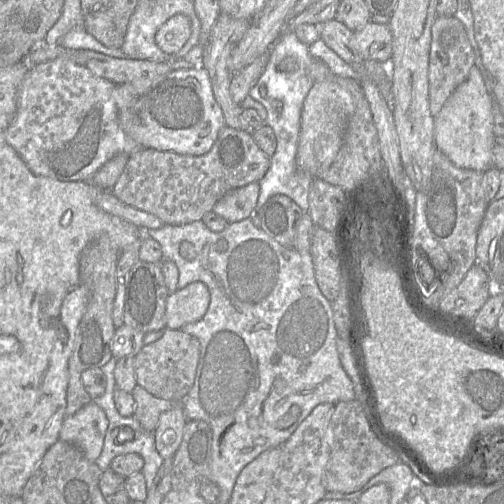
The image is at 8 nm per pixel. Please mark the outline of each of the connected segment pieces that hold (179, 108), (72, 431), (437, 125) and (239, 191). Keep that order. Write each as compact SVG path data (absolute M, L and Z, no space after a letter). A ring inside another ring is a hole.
M204 68L177 69L155 78L116 85L115 100L122 129L145 149L172 151L181 155L204 155L212 148L225 125L222 109L214 97L208 72Z
M91 400L75 414L64 418L59 439L76 445L94 462L101 453L108 424L103 409Z
M473 65L467 78L452 92L434 117L434 143L455 166L485 173L493 167L493 110L482 74Z
M258 182L231 190L216 202L212 211L230 224L250 218L255 211L259 191Z

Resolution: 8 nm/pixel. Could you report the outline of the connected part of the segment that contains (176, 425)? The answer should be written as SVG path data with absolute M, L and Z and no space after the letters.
M176 404L160 414L154 430L154 439L155 447L163 459L173 457L178 450L187 422L181 404Z

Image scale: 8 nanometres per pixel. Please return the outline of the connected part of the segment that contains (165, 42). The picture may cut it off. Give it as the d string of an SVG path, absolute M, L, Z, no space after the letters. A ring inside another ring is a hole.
M183 14L170 17L157 31L155 42L168 55L182 49L191 35L191 21Z

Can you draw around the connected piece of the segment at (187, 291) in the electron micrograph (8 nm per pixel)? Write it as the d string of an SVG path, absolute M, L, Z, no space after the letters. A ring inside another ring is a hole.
M192 282L177 289L166 300L166 328L181 329L186 324L201 320L209 303L209 289L203 282Z

